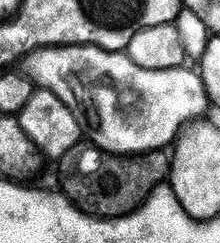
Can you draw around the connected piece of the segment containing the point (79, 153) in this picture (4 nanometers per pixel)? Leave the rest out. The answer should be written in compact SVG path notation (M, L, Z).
M81 143L68 152L65 157L59 158L60 185L65 197L77 209L87 213L90 217L116 218L124 217L127 213L136 213L140 210L148 197L159 185L169 180L172 171L172 158L164 149L154 149L147 153L131 153L124 156L120 153L108 153L96 148L91 143Z

